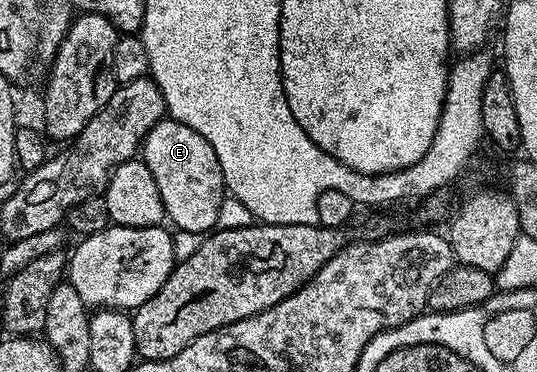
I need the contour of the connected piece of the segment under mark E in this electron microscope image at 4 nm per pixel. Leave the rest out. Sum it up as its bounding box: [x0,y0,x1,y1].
[142,117,226,233]

